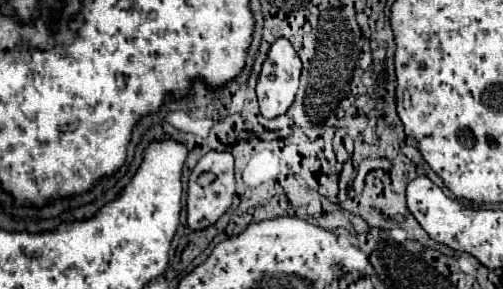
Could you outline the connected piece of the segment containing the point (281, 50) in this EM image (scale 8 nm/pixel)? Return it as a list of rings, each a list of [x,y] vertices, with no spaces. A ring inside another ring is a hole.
[[[277,39],[269,49],[257,83],[257,99],[263,117],[279,117],[291,107],[299,87],[299,75],[301,59],[297,51],[289,39]]]

